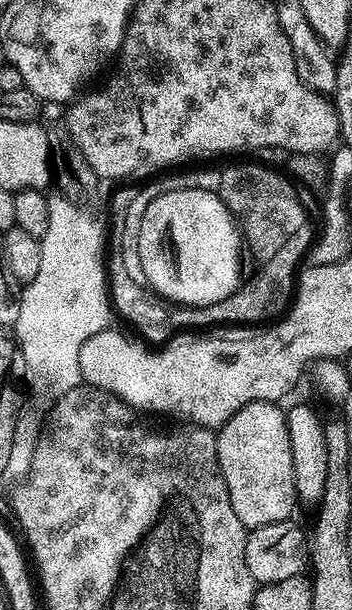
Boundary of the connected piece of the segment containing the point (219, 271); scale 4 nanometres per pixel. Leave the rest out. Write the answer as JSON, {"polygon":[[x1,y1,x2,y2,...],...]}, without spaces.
{"polygon":[[169,191,148,204,140,223,140,267,145,284,167,302,205,307,218,305,243,284,243,237,217,192]]}

